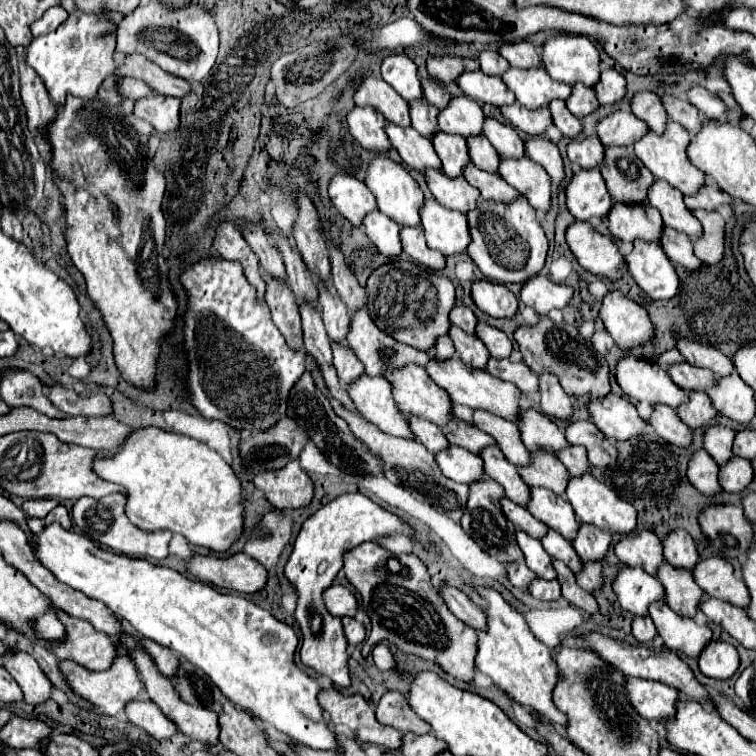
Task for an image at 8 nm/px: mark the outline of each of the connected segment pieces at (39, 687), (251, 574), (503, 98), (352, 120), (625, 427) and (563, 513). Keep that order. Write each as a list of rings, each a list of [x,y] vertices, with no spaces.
[[[13,651],[13,655],[5,657],[5,669],[13,675],[13,679],[25,691],[27,703],[39,705],[51,697],[53,685],[31,655]]]
[[[245,553],[227,559],[195,555],[187,559],[187,567],[197,579],[239,593],[257,593],[267,583],[265,567]]]
[[[465,71],[459,75],[457,85],[467,97],[475,101],[485,101],[495,107],[515,103],[515,95],[497,75],[485,75],[483,71]]]
[[[353,107],[347,113],[349,133],[369,151],[387,153],[389,139],[385,135],[385,117],[373,107]]]
[[[613,393],[587,401],[587,411],[597,429],[611,441],[631,439],[645,429],[645,421],[637,415],[631,401],[617,397]]]
[[[531,487],[531,499],[527,503],[527,509],[547,527],[553,527],[555,531],[565,535],[569,541],[577,533],[577,517],[573,515],[569,501],[559,493],[553,493],[543,487]]]

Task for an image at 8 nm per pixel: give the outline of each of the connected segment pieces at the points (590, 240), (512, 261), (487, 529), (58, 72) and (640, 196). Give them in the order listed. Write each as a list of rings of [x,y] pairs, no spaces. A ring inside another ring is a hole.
[[[575,221],[569,225],[565,233],[567,245],[577,257],[579,265],[587,271],[607,277],[611,281],[617,281],[625,271],[625,259],[617,251],[617,245],[597,233],[591,223],[587,221]]]
[[[525,197],[511,203],[481,201],[467,213],[471,243],[467,255],[475,261],[481,273],[495,283],[525,283],[543,269],[547,255],[547,237],[537,221],[535,209]]]
[[[481,477],[479,481],[473,481],[469,485],[469,501],[465,507],[465,513],[461,517],[461,527],[465,529],[467,535],[475,539],[475,543],[487,551],[491,557],[497,557],[501,563],[507,563],[509,559],[523,559],[521,549],[517,547],[515,541],[515,527],[513,523],[503,515],[499,499],[505,495],[503,487],[499,487],[493,479]]]
[[[75,9],[67,21],[61,23],[53,33],[33,39],[27,47],[27,63],[41,75],[51,101],[59,107],[65,103],[65,95],[77,95],[81,99],[93,99],[103,79],[115,71],[115,29],[117,25],[107,17],[107,11],[83,13]]]
[[[605,147],[605,159],[599,171],[613,201],[643,203],[647,199],[653,175],[631,147]]]

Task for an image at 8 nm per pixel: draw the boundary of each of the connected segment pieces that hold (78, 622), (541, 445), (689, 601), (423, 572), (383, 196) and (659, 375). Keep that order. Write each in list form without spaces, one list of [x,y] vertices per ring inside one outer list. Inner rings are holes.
[[[59,611],[59,619],[65,623],[67,643],[49,643],[49,647],[53,653],[61,655],[61,659],[77,659],[77,663],[83,667],[89,667],[93,671],[107,671],[119,657],[117,643],[109,635],[97,631],[89,621],[71,617],[63,611]]]
[[[523,409],[517,419],[517,427],[521,433],[521,441],[529,451],[545,449],[545,451],[559,451],[561,447],[567,447],[567,439],[563,431],[543,413],[537,409]]]
[[[661,563],[657,569],[657,579],[665,587],[669,607],[673,607],[673,611],[681,615],[695,617],[697,601],[701,601],[705,593],[701,591],[701,587],[697,587],[691,571],[677,569],[669,563]]]
[[[361,543],[359,547],[347,551],[343,555],[343,571],[347,581],[361,593],[363,597],[363,607],[367,611],[381,611],[385,609],[385,619],[377,619],[375,615],[369,615],[371,621],[371,633],[367,637],[367,643],[379,643],[379,641],[389,641],[395,647],[403,647],[407,653],[413,653],[417,657],[423,657],[427,661],[435,661],[445,673],[453,675],[455,679],[461,679],[465,683],[473,681],[475,675],[475,655],[477,655],[477,631],[473,631],[471,627],[467,627],[465,623],[461,623],[445,605],[445,601],[441,599],[439,591],[431,585],[427,567],[415,557],[415,555],[393,555],[387,549],[379,547],[377,543]]]
[[[377,155],[369,163],[369,167],[367,167],[365,185],[375,195],[377,207],[385,215],[389,215],[393,221],[397,221],[399,225],[419,225],[421,223],[421,219],[419,219],[419,207],[423,203],[423,191],[419,189],[417,181],[411,177],[411,173],[403,165],[395,163],[387,155]]]
[[[633,355],[619,357],[615,379],[623,393],[635,401],[647,401],[651,405],[665,403],[673,409],[685,401],[685,391],[669,379],[663,367],[649,359],[637,359]]]

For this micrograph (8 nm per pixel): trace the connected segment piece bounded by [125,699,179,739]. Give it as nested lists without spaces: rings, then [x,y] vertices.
[[[151,699],[129,703],[125,713],[133,725],[145,729],[155,739],[169,739],[179,731],[177,725]]]

